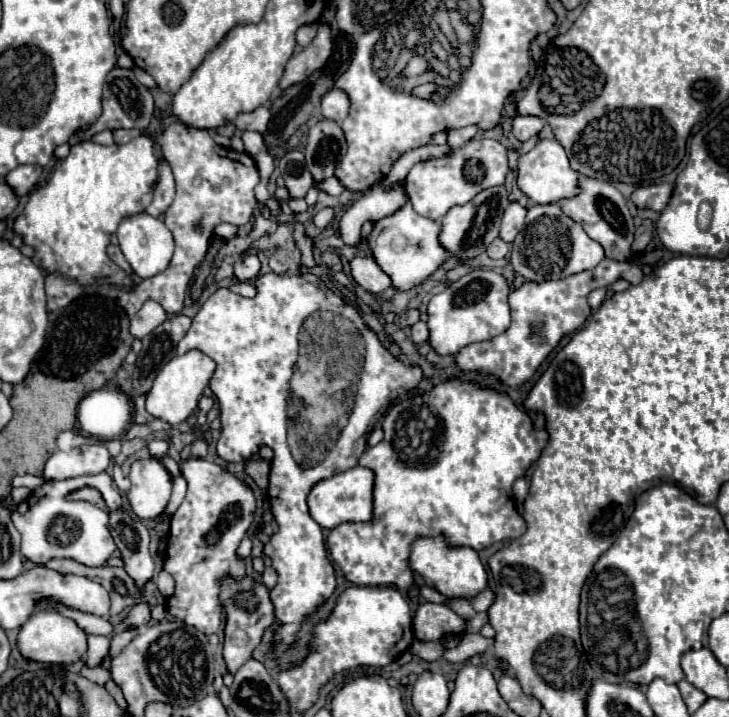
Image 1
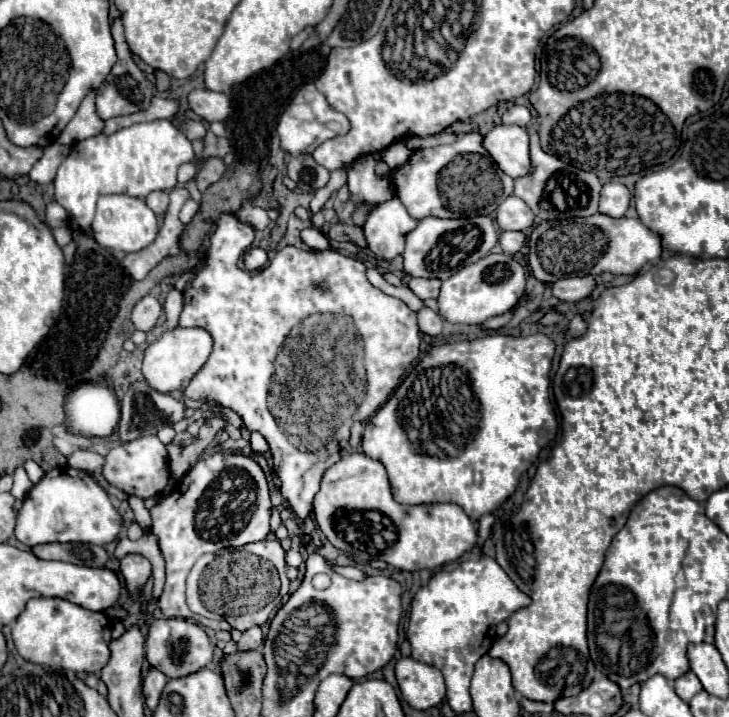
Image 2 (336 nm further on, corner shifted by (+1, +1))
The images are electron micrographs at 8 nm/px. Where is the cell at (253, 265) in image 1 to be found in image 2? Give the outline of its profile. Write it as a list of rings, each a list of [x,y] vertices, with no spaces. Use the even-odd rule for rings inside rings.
[[[252,246],[246,254],[244,254],[244,266],[246,270],[260,270],[266,264],[266,252],[258,246]]]

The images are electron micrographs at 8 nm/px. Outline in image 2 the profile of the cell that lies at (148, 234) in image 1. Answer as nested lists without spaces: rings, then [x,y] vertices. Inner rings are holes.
[[[124,194],[102,196],[96,206],[92,234],[100,246],[132,254],[132,252],[144,250],[146,246],[150,246],[150,242],[154,242],[154,238],[158,236],[158,220],[156,220],[156,214],[146,206],[142,198],[132,198]]]

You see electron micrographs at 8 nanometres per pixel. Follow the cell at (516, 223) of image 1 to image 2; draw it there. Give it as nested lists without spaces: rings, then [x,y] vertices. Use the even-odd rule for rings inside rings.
[[[508,196],[502,200],[502,204],[496,210],[496,222],[502,232],[506,230],[524,232],[534,224],[534,214],[526,206],[526,202],[522,202],[516,196]]]

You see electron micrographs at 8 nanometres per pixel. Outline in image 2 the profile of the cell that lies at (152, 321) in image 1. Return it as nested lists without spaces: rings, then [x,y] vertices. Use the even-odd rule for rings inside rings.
[[[148,294],[148,296],[144,296],[134,306],[134,310],[132,310],[132,322],[134,322],[136,330],[150,332],[156,326],[156,320],[158,320],[160,314],[162,314],[162,304],[158,302],[156,296]]]

